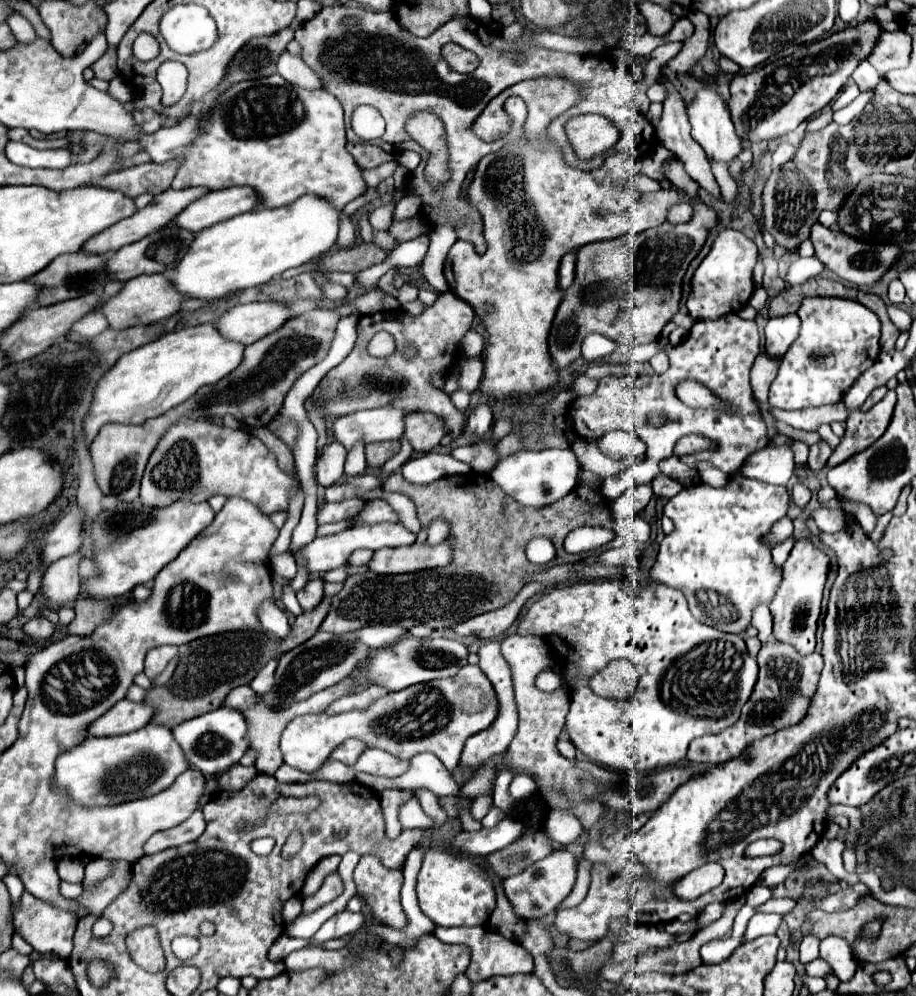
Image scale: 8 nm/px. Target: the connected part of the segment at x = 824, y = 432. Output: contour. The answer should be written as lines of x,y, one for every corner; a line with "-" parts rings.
821,424
819,428
817,428
817,432
821,438
825,440
831,448
833,448
833,450
839,445
840,438
833,433
830,425

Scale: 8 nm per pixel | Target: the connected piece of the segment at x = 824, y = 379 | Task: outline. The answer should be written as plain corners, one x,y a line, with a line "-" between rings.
805,298
801,308
797,310
801,318
801,334
795,346
787,352
779,366
779,374
769,390
769,406
783,410
797,410
805,406
821,406
831,404
845,394
847,388
869,368
879,356
879,336
881,336
881,320
875,312
865,308
859,302
845,298

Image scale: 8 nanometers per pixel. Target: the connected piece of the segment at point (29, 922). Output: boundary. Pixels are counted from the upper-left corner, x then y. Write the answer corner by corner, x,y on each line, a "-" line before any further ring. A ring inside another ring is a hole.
23,892
21,896
21,902
19,904
13,904
11,908
11,918
13,918
13,928
15,932
27,942
33,946
33,950
37,950
39,954
57,954
59,958
67,960
73,946
71,946
71,940
73,940
73,932
75,932
75,926
79,922
79,914
73,912
73,910
61,910
41,898
35,898
31,896
29,892

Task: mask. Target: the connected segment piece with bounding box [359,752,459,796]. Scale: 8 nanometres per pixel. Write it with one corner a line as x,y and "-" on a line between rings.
423,752
411,758
409,768
405,774
389,780
385,778
383,784
369,784
369,776
361,774
359,782
369,786
371,790
385,790
385,788
399,788
399,790
417,790
427,788
433,790
437,796
455,796
459,792
459,786
455,784
453,776
447,774
443,762
435,758
435,754

